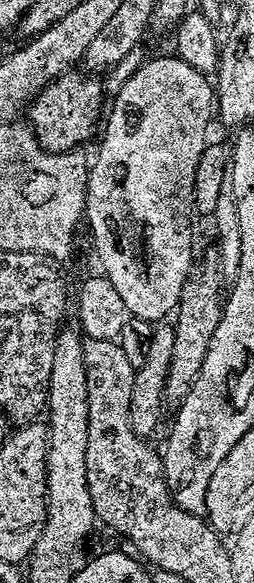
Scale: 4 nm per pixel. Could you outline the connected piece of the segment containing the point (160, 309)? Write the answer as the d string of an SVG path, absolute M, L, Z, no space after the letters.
M176 54L158 56L140 65L115 94L114 105L111 108L109 105L101 129L102 145L98 157L95 160L93 157L89 165L84 220L87 225L90 223L101 271L116 286L127 313L135 320L158 322L169 317L177 309L180 290L192 271L195 259L194 232L190 229L192 186L196 162L200 162L200 154L208 143L206 127L216 108L215 85L206 80L209 80L207 73L197 72Z

